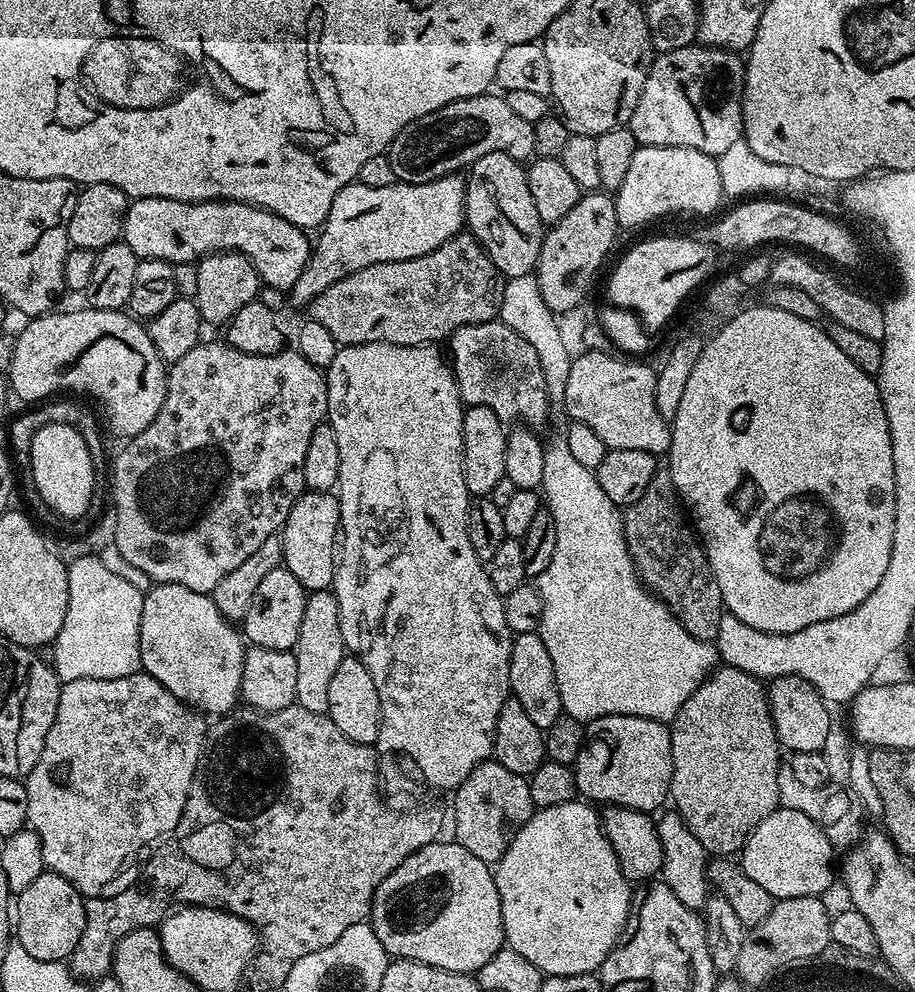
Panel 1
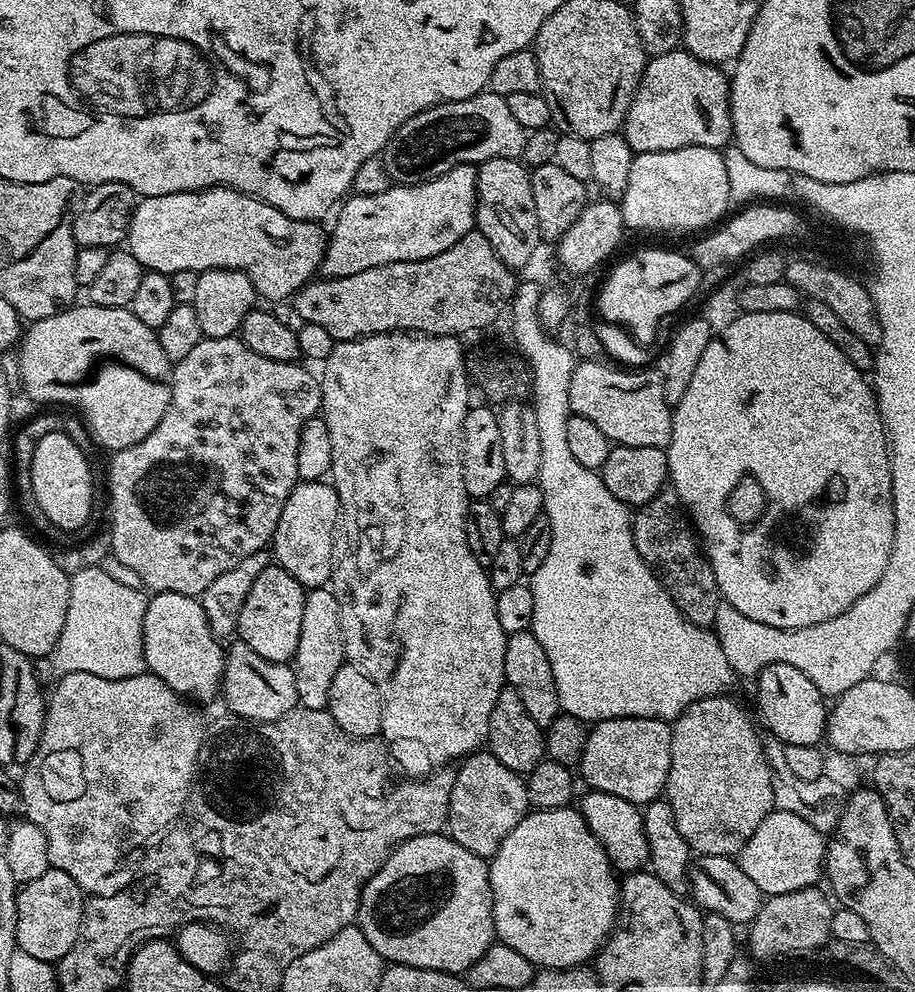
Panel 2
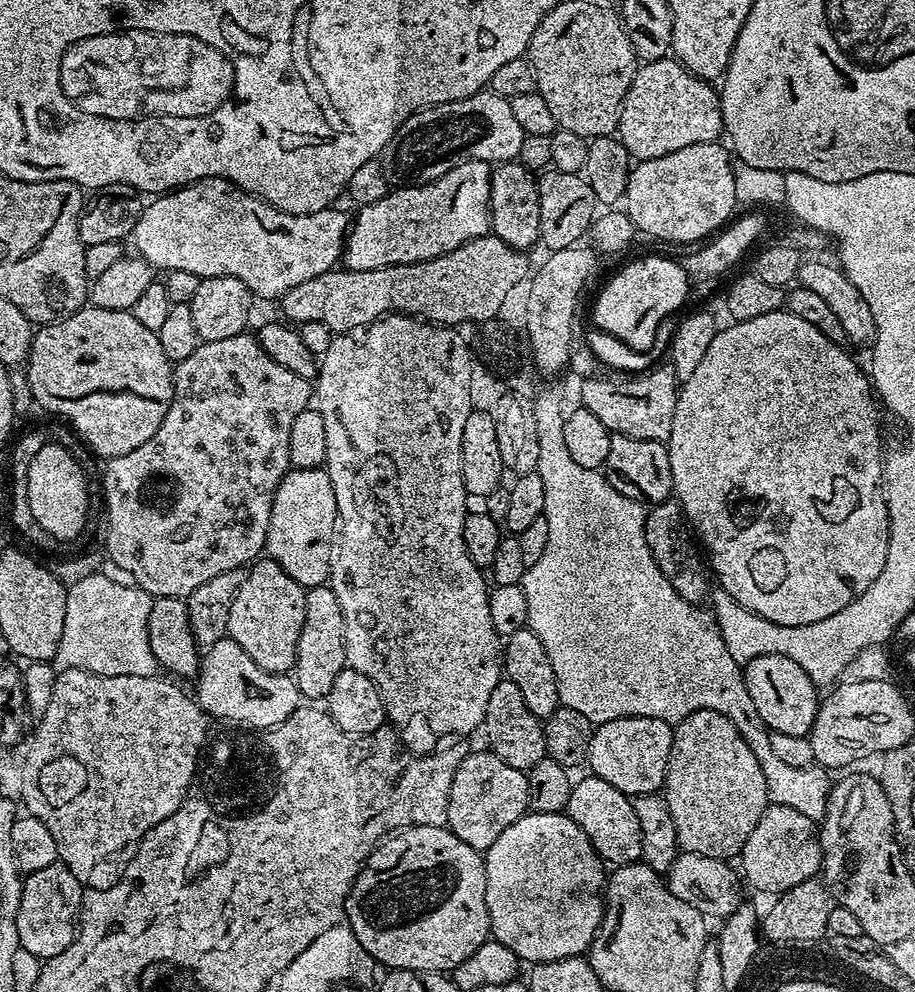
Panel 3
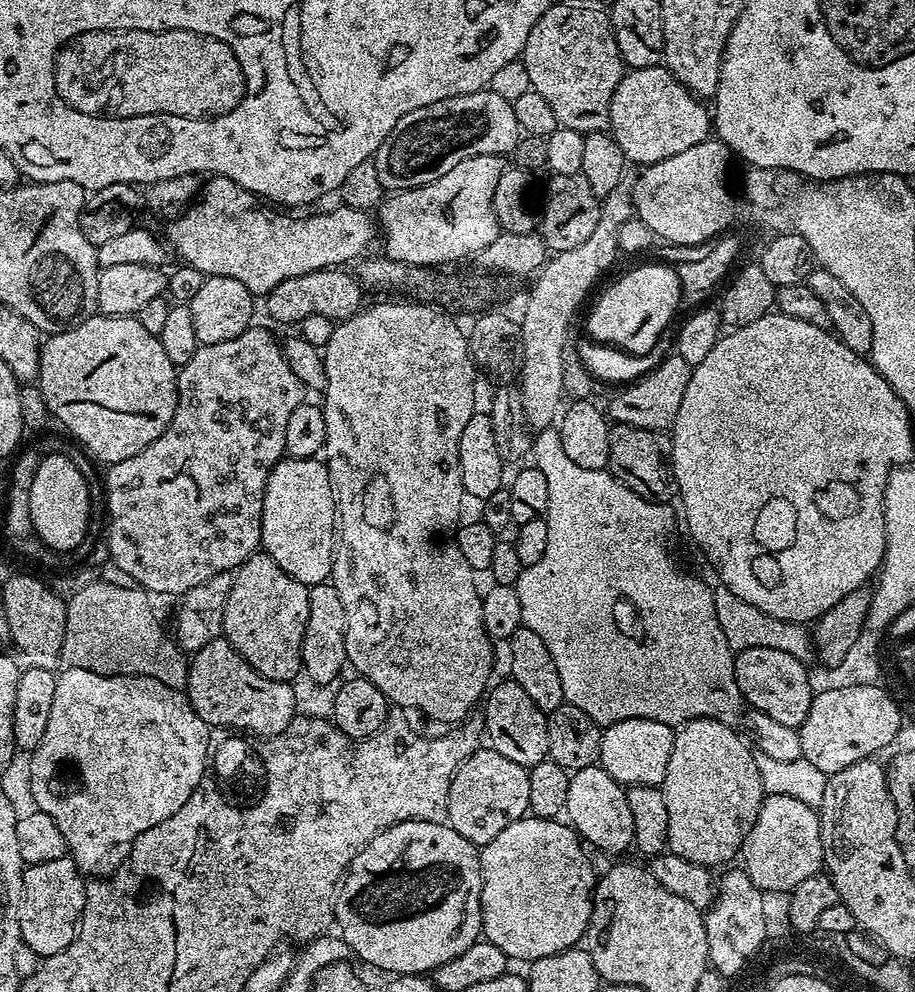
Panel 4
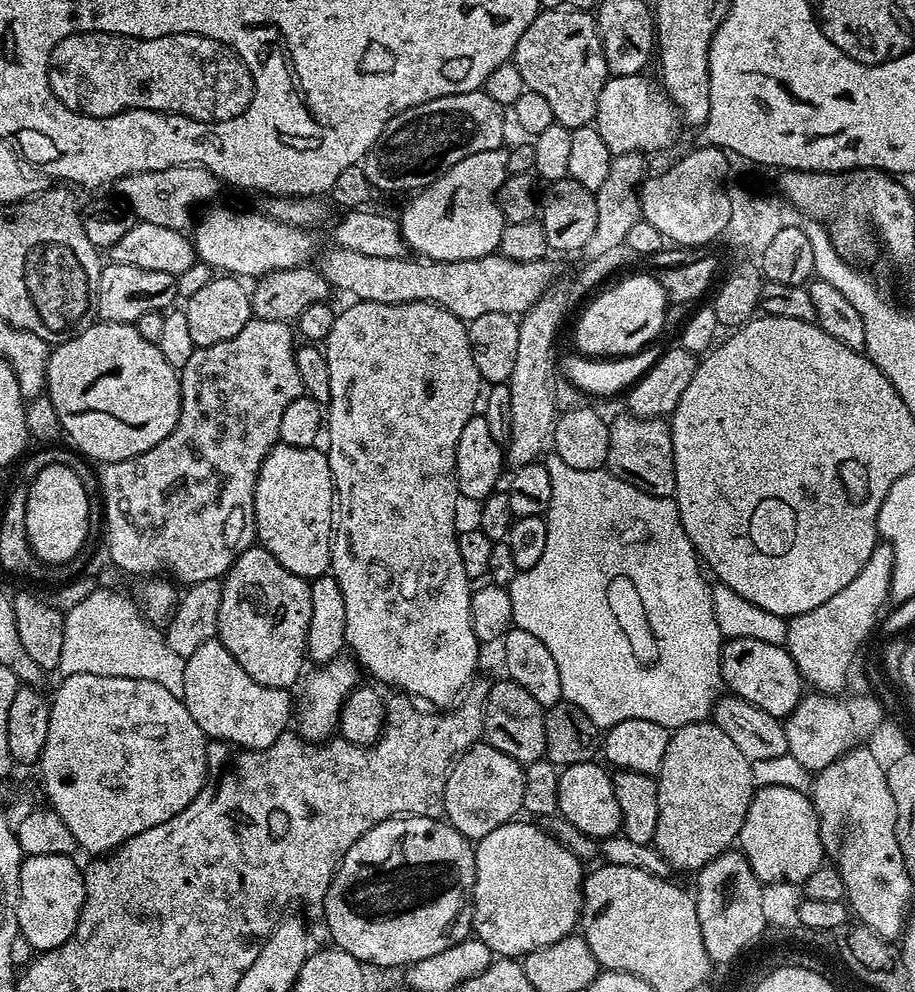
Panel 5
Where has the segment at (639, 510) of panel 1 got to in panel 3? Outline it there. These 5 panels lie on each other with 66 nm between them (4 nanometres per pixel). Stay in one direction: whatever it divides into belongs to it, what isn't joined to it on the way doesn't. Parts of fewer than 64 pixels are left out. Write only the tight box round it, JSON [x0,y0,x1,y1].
[646,498,710,602]

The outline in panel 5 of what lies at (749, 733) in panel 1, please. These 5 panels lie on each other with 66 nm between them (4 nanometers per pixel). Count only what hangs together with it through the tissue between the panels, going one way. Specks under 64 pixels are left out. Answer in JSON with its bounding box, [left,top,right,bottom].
[654,722,758,874]

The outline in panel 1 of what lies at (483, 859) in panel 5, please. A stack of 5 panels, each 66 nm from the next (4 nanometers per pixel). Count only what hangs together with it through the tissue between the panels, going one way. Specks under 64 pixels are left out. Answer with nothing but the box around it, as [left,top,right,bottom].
[494,798,634,976]

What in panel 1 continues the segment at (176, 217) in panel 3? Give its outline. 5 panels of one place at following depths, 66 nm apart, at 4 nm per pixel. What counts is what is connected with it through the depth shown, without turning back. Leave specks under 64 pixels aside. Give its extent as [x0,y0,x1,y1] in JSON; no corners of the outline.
[122,196,313,290]

